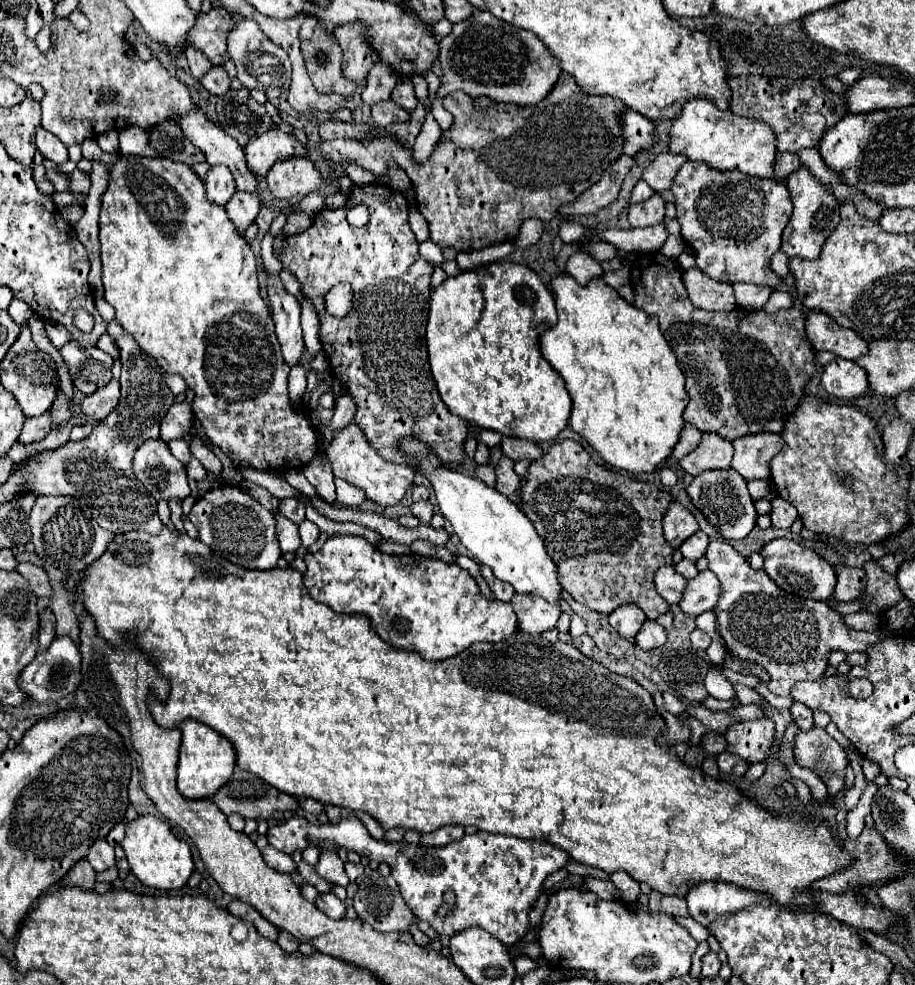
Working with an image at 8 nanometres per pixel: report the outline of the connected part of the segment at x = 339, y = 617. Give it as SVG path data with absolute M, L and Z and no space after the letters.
M166 524L162 526L162 532L160 534L148 534L148 532L140 532L140 530L132 530L132 532L122 532L122 534L116 534L116 538L108 544L108 548L106 548L106 552L100 556L100 558L96 558L84 572L82 572L82 578L80 578L80 594L78 594L78 600L80 600L80 604L84 606L84 610L94 618L94 624L96 624L96 630L98 630L98 634L110 644L110 646L122 646L124 642L126 642L126 634L130 634L130 632L134 632L134 642L136 642L136 646L138 646L138 650L142 652L142 654L146 654L148 658L150 658L150 664L164 676L164 678L168 678L168 682L170 682L170 696L166 698L166 702L164 700L158 700L156 698L156 694L148 694L148 708L150 708L150 712L152 712L152 718L156 720L156 724L158 726L162 726L162 728L176 728L182 720L188 720L188 718L192 718L192 720L198 720L198 722L202 722L202 724L206 724L206 726L210 726L210 728L214 728L218 734L222 734L224 738L228 738L230 742L232 742L232 746L234 746L234 750L236 750L236 766L240 768L240 770L246 770L246 772L252 772L252 774L256 774L258 778L264 778L270 786L276 786L278 790L282 790L282 792L286 792L286 794L290 794L290 796L294 796L294 798L300 798L300 796L304 796L304 798L312 798L312 800L318 800L318 802L322 802L322 804L334 804L334 806L342 806L342 808L350 808L350 810L362 810L362 812L368 812L370 816L374 816L380 824L382 824L382 828L384 830L390 830L390 828L396 828L396 826L402 826L404 830L418 830L418 832L422 832L422 834L426 834L426 832L432 832L432 830L436 830L436 828L442 828L442 826L448 826L448 824L460 824L460 826L476 826L478 830L484 830L484 832L492 832L492 834L508 834L508 836L516 836L516 838L522 838L522 840L544 840L546 838L546 842L554 842L556 846L560 846L562 850L566 850L568 854L570 854L570 858L572 860L576 860L576 862L580 862L580 864L588 864L588 866L594 866L594 868L602 868L604 872L608 872L608 874L612 874L612 872L618 872L618 870L624 870L624 872L628 872L634 880L638 880L638 882L646 882L650 888L654 888L654 890L658 890L658 892L662 892L662 894L678 894L678 896L684 896L686 892L688 892L688 888L690 886L694 886L696 882L702 882L702 880L712 880L712 882L728 882L728 884L736 884L736 886L740 886L740 888L746 888L746 890L754 890L754 892L768 892L770 896L774 896L780 904L784 904L784 906L790 906L790 904L796 904L798 908L802 908L802 910L806 910L806 908L812 908L812 906L818 906L822 912L826 912L828 916L832 916L832 918L836 918L836 920L840 920L840 922L844 922L844 924L848 924L848 926L852 926L852 928L862 928L862 930L872 930L872 932L878 932L878 934L884 934L888 928L890 928L890 924L894 924L898 918L890 912L890 910L876 910L872 904L866 904L864 908L856 902L856 894L860 892L860 890L852 890L852 892L848 892L848 894L840 894L840 896L834 896L834 894L828 894L828 892L816 892L816 894L812 894L810 892L810 882L812 880L818 880L818 878L822 878L822 876L830 876L830 874L834 874L834 872L838 872L838 870L842 870L844 866L848 866L850 864L850 856L846 854L846 850L842 850L838 844L836 844L836 840L832 838L832 834L830 834L830 828L824 824L824 822L814 822L814 818L802 818L802 816L798 816L798 814L790 814L790 816L786 816L786 818L774 818L772 814L768 814L766 810L762 810L760 806L756 806L754 802L750 802L750 800L746 800L732 784L728 784L728 782L716 782L716 780L712 780L710 776L706 776L703 773L701 768L688 768L688 766L684 766L680 760L678 760L678 756L668 748L668 746L658 746L656 742L654 742L654 736L664 728L664 720L660 718L660 714L656 712L656 708L654 708L654 702L652 702L652 696L650 696L650 692L648 690L644 690L638 682L634 682L632 678L626 678L626 676L620 676L620 674L614 674L614 672L610 672L608 668L604 668L602 664L598 664L598 662L594 662L594 660L590 660L590 658L586 658L578 648L574 648L572 644L564 644L564 642L556 642L556 644L550 644L550 642L546 642L542 636L536 636L536 638L528 638L528 634L520 634L520 632L516 632L512 638L508 638L508 640L504 640L504 642L498 642L498 644L474 644L474 646L470 646L468 650L464 650L462 654L458 654L458 656L454 656L454 658L446 658L446 660L442 660L442 662L426 662L426 660L422 660L420 658L420 654L416 654L416 652L408 652L408 650L400 650L400 648L392 648L392 646L388 646L372 628L370 628L370 622L364 618L364 616L344 616L344 614L336 614L336 612L332 612L328 606L324 606L324 604L320 604L320 602L316 602L316 600L312 600L312 596L308 594L308 590L306 590L306 586L304 586L304 576L300 574L300 572L296 572L296 570L292 570L292 568L272 568L272 570L248 570L248 568L240 568L240 566L236 566L236 564L232 564L232 562L228 562L226 558L220 558L218 554L212 554L212 550L202 542L202 540L198 540L198 538L190 538L186 532L180 532L180 530L172 530L172 528L168 528Z

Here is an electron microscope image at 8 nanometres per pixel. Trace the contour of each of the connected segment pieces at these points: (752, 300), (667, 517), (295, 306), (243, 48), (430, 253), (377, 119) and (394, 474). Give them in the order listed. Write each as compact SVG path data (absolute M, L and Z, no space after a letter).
M738 282L738 284L732 284L734 288L734 296L736 296L736 304L744 310L762 310L764 304L768 302L770 294L772 294L772 288L768 286L760 286L760 284L744 284L744 282Z
M678 502L670 504L670 508L664 514L664 536L674 548L678 548L692 534L696 534L698 528L698 520L690 510L686 510Z
M268 278L268 296L284 362L292 368L300 362L304 352L302 328L300 328L300 304L294 300L294 296L290 296L284 290L280 278L278 280Z
M230 14L234 18L232 30L228 32L228 56L236 64L236 78L248 90L260 90L268 96L268 100L276 100L288 92L290 86L290 58L288 54L270 42L258 24L252 18L244 18L240 14Z
M426 240L420 244L420 254L424 260L432 262L434 266L440 266L442 264L442 248L436 246L432 240Z
M392 98L372 106L372 120L378 128L386 128L394 122L406 122L408 118L410 118L410 112L404 110L402 106L398 106Z
M354 422L336 432L336 436L330 442L326 454L328 454L328 460L332 464L334 476L346 480L348 484L352 484L356 488L360 488L366 494L366 498L376 502L376 504L394 506L402 500L406 490L412 486L414 472L410 470L410 466L386 462L382 456L378 456L376 450L368 444L364 432Z

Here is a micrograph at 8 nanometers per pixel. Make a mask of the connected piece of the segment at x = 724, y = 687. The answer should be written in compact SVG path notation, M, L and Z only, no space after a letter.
M712 668L708 672L708 676L704 678L704 686L706 686L708 694L714 696L714 698L718 698L718 700L732 700L734 698L732 684L716 668Z

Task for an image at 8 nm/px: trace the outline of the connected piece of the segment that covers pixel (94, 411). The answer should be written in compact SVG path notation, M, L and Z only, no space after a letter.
M110 380L108 386L96 390L96 394L90 394L82 400L82 414L86 414L90 420L102 422L120 402L120 384L118 380Z

